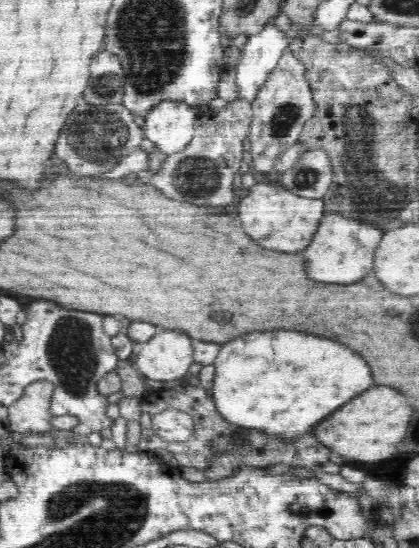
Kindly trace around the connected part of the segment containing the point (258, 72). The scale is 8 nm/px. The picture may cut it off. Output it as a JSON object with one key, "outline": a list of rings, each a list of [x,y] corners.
{"outline":[[[272,23],[266,24],[262,32],[248,37],[244,51],[234,67],[236,85],[240,88],[238,99],[252,102],[260,86],[263,86],[276,68],[282,54],[289,48],[286,32]]]}

